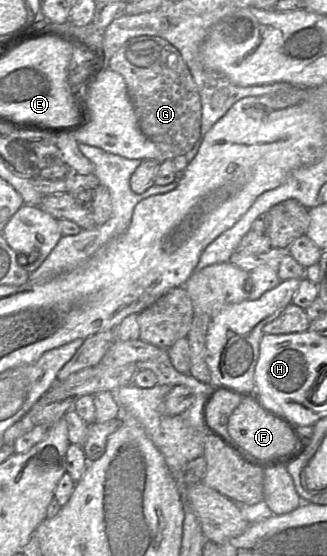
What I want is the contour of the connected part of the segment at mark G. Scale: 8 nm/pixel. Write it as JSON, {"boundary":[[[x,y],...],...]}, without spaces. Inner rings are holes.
{"boundary":[[[141,35],[126,41],[103,65],[119,73],[125,80],[141,132],[161,151],[161,161],[188,153],[201,133],[202,107],[193,76],[181,53],[158,35]]]}

